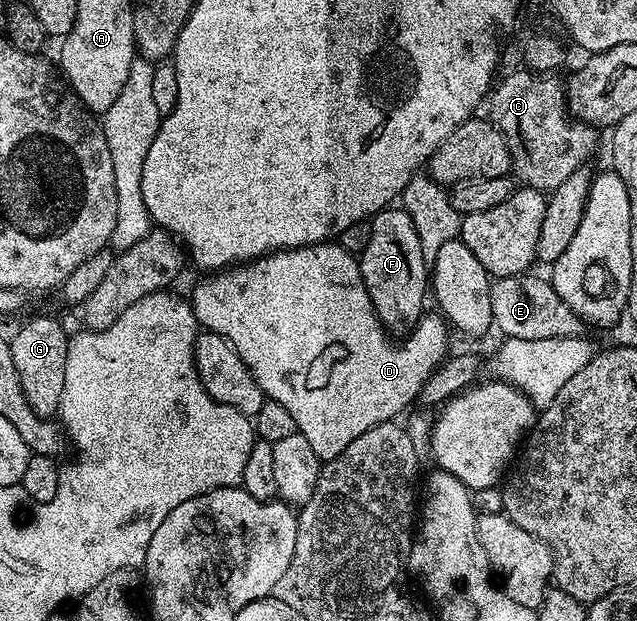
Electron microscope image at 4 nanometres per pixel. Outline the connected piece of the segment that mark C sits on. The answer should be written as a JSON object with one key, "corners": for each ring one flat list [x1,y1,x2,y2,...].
{"corners":[[530,71,522,72,509,74,500,85,498,82,490,90,491,114,489,114,489,120,501,131,501,135,509,147,514,176,528,189,550,191,561,187,561,183,565,183,565,179,569,179,569,175,573,175,573,171,582,169,588,164,587,160,594,155,595,144,599,141,598,135,595,134,598,132,596,126,587,125,584,121,576,121,568,114,565,85,562,80,558,81,558,76,540,75]]}

